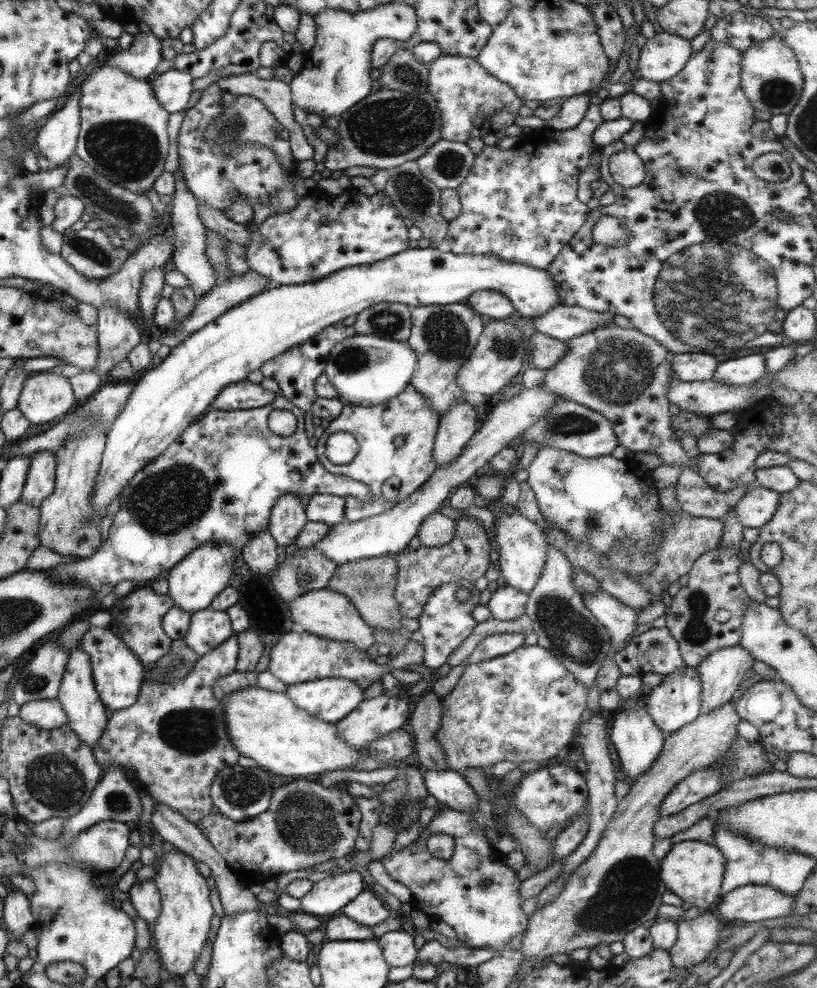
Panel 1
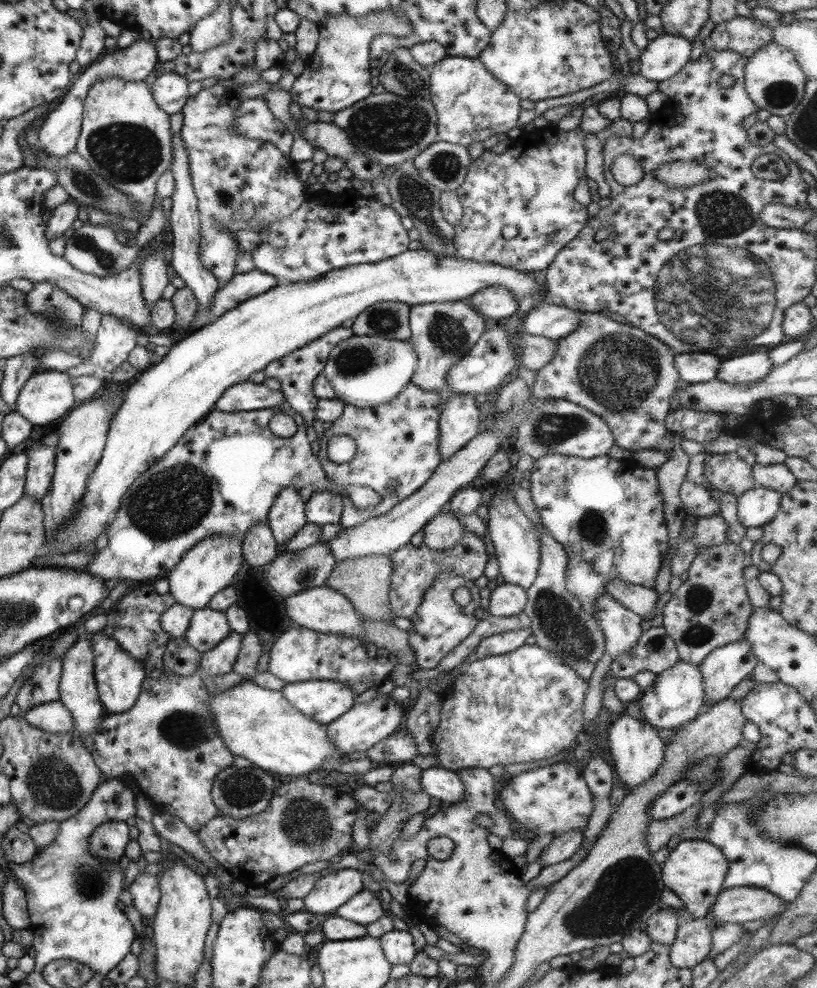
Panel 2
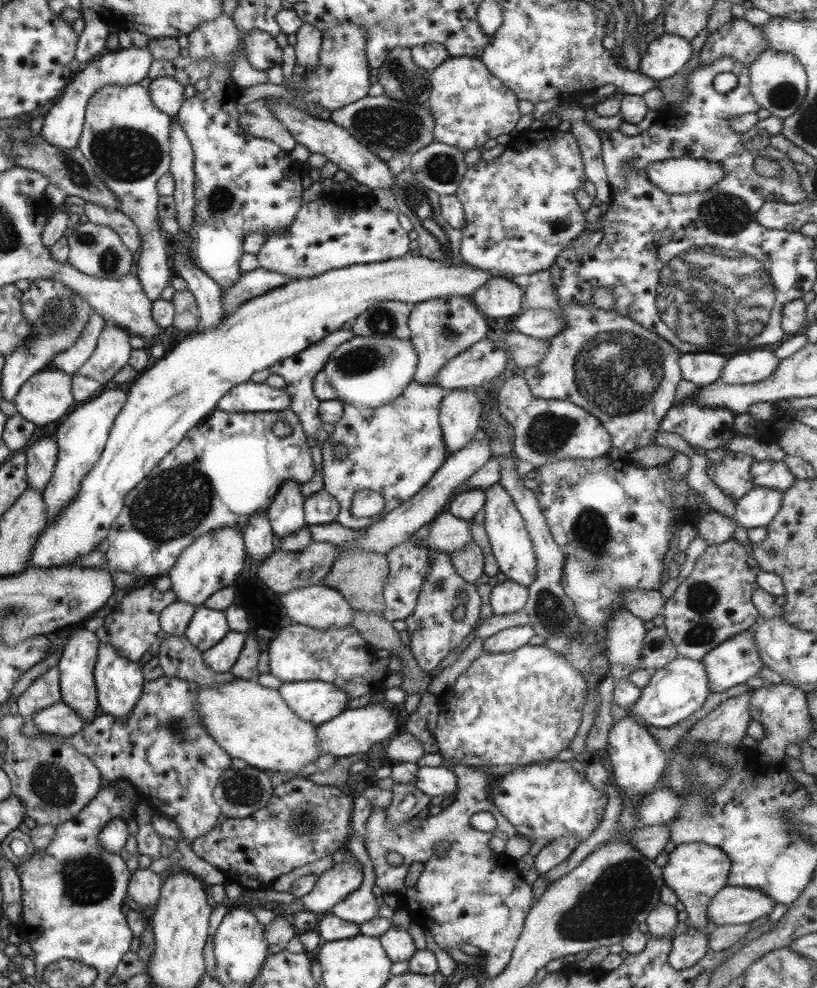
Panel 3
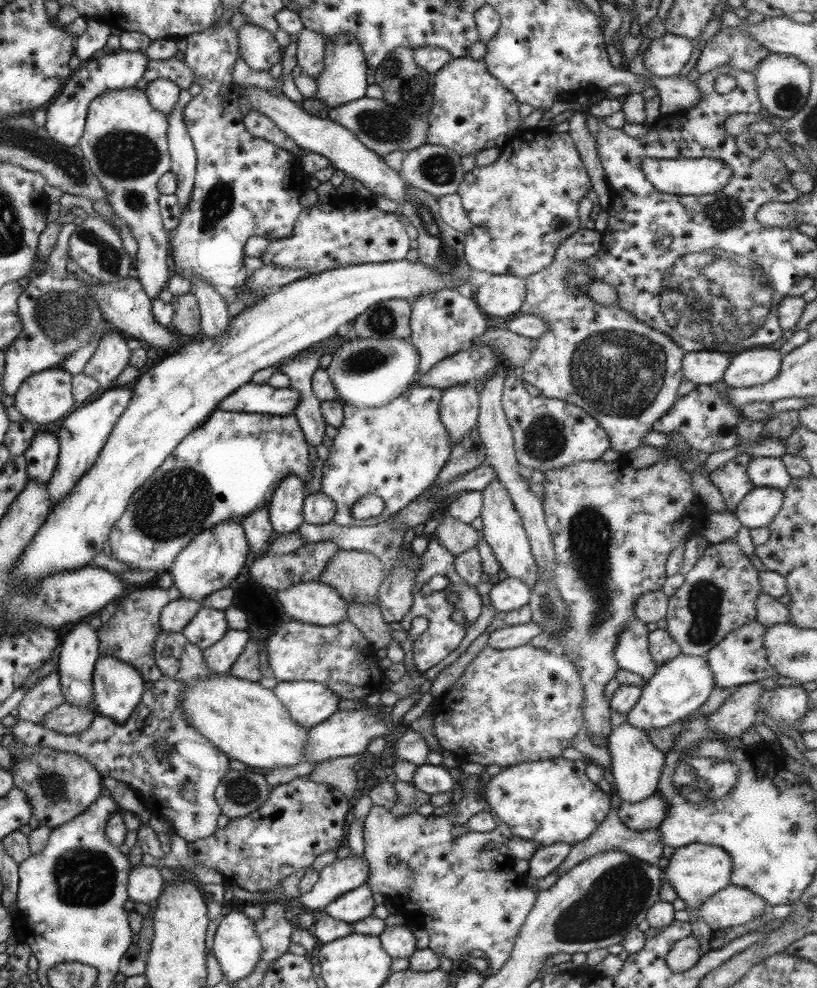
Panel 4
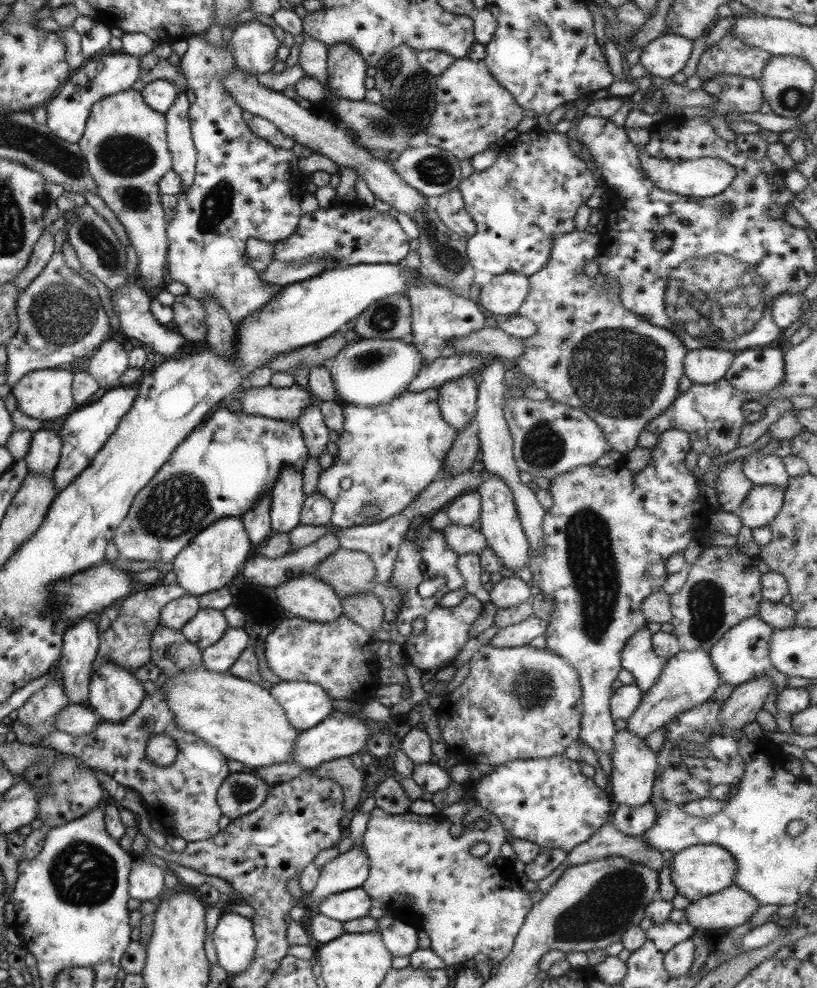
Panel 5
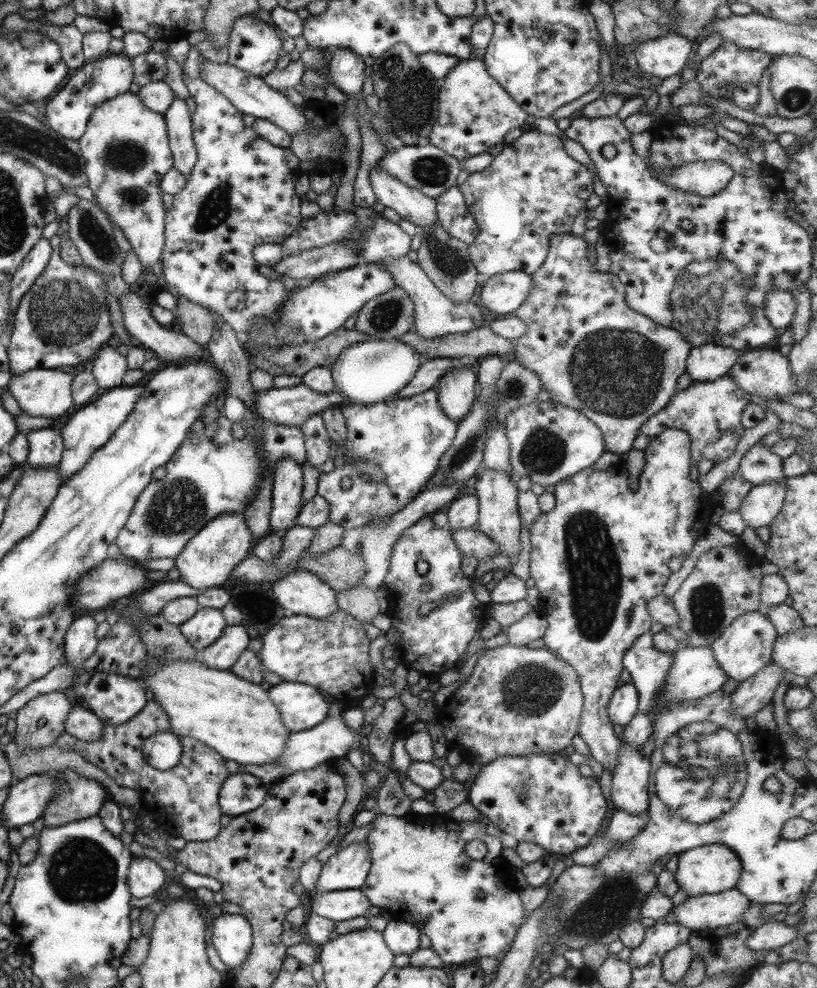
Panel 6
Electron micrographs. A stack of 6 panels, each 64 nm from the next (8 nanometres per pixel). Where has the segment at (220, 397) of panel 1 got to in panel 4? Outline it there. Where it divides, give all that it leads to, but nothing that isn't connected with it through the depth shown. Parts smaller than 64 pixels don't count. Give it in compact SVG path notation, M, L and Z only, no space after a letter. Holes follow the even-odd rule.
M245 383L221 399L219 409L256 415L283 416L293 413L299 401L299 392L289 387L273 388L267 383Z

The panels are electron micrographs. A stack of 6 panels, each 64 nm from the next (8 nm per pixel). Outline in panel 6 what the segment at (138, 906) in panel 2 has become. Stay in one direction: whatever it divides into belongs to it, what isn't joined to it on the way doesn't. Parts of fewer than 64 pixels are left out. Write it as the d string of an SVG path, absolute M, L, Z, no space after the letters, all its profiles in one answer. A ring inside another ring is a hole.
M132 856L126 874L130 896L133 898L154 896L155 892L161 888L167 874L153 860Z

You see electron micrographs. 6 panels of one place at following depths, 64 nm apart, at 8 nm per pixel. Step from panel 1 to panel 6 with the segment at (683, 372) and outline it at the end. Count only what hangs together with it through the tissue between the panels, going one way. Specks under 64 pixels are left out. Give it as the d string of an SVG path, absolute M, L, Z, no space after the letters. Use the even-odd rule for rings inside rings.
M705 344L691 346L686 360L686 372L692 382L712 381L726 374L741 351L729 346Z

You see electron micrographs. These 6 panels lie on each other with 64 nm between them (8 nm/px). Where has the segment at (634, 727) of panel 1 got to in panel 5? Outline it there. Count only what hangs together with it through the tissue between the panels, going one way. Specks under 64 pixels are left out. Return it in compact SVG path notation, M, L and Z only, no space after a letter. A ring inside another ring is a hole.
M621 729L613 736L613 751L610 756L612 767L608 793L613 806L639 807L650 800L651 788L655 782L655 752L651 751L641 738L636 738L627 729Z

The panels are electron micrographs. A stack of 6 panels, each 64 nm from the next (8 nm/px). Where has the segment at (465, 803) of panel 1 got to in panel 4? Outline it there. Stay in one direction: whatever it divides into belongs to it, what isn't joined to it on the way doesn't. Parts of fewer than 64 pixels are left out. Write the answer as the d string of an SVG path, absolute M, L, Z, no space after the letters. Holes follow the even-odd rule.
M422 764L416 766L411 784L425 794L441 794L456 786L451 774L440 765Z

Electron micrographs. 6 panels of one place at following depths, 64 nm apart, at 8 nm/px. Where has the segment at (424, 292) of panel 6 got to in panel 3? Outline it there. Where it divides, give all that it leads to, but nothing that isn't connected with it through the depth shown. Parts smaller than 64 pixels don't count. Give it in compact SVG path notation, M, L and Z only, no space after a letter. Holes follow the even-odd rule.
M439 296L435 300L415 303L408 316L408 329L408 339L418 358L413 381L423 385L435 385L433 378L445 362L490 334L485 316L475 308L469 297L463 296Z

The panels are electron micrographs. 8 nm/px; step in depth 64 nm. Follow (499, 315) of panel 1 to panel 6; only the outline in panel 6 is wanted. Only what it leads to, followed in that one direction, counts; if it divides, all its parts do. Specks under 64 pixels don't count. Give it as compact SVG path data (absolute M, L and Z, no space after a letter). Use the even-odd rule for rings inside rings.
M521 271L490 276L479 292L479 304L505 316L511 314L531 290L531 275Z

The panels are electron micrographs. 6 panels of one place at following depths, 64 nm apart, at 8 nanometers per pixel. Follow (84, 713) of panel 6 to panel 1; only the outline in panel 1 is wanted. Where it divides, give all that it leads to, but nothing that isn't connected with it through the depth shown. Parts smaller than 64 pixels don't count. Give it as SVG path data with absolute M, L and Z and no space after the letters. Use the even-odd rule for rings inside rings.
M56 698L29 700L21 704L18 717L42 729L53 729L67 724L67 716Z

